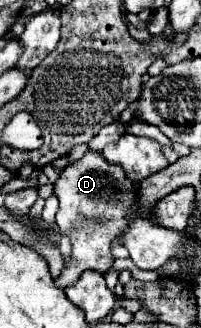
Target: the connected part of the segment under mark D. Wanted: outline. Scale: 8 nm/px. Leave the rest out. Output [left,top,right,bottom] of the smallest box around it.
[55,152,155,288]

